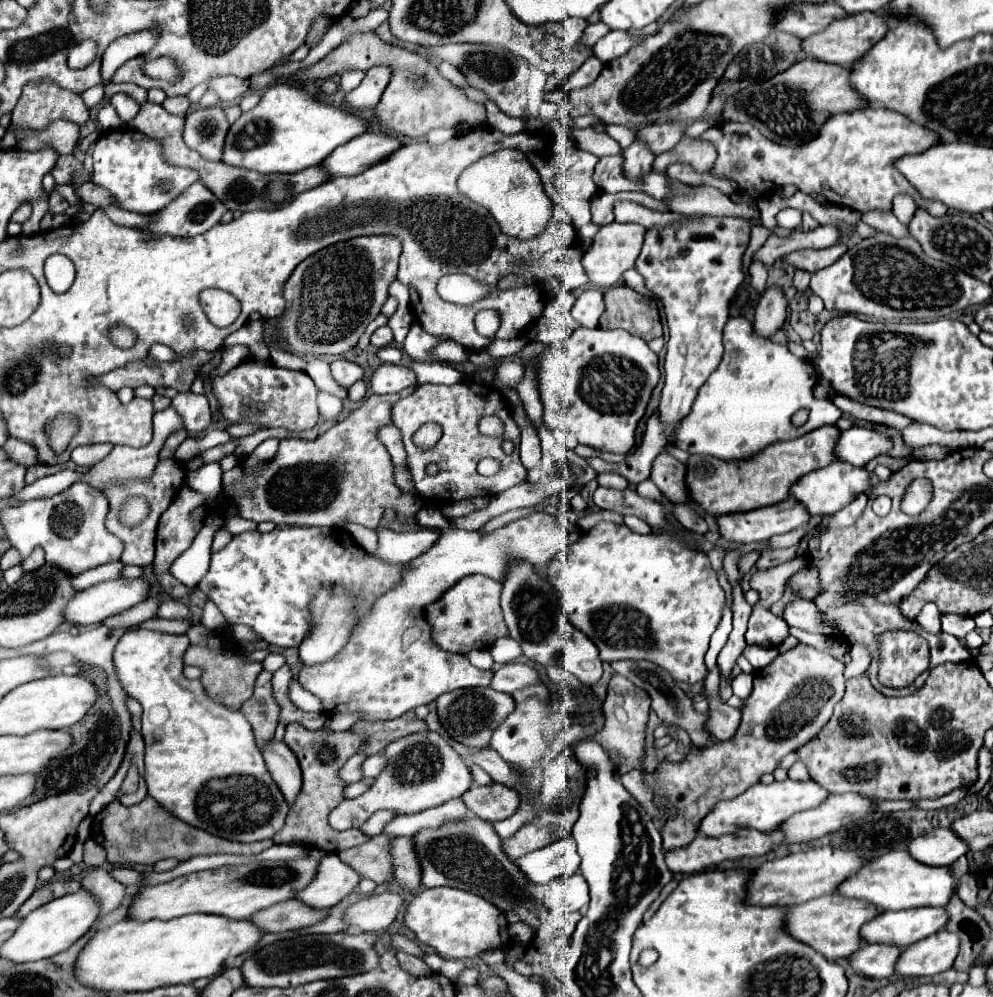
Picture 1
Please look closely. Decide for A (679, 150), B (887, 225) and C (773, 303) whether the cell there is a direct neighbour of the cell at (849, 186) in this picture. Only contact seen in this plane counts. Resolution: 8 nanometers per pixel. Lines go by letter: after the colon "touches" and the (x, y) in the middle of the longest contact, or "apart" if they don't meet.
A: touches (714, 148)
B: touches (875, 209)
C: apart

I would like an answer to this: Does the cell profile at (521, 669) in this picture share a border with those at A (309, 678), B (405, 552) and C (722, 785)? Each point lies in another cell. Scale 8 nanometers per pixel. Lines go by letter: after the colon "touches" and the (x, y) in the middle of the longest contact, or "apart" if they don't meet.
A: touches (492, 677)
B: apart
C: apart

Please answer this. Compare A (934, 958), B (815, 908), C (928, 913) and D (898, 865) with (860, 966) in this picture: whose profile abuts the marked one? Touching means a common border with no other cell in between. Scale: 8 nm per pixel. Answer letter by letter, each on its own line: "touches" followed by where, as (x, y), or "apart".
A: touches (897, 960)
B: touches (857, 950)
C: touches (884, 943)
D: apart

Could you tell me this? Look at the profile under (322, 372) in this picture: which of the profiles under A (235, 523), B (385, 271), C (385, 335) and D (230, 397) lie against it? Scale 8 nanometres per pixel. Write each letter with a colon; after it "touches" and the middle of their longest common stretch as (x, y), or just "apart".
A: apart
B: touches (316, 356)
C: apart
D: touches (312, 379)

